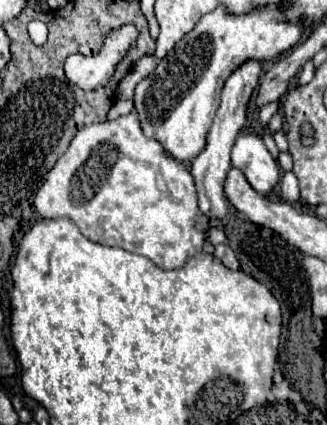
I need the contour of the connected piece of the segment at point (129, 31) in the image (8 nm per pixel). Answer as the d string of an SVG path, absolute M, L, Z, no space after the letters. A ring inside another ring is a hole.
M120 25L110 29L104 37L98 55L70 55L66 59L66 77L70 83L84 91L96 91L104 87L116 73L126 53L136 45L138 29L134 25Z

